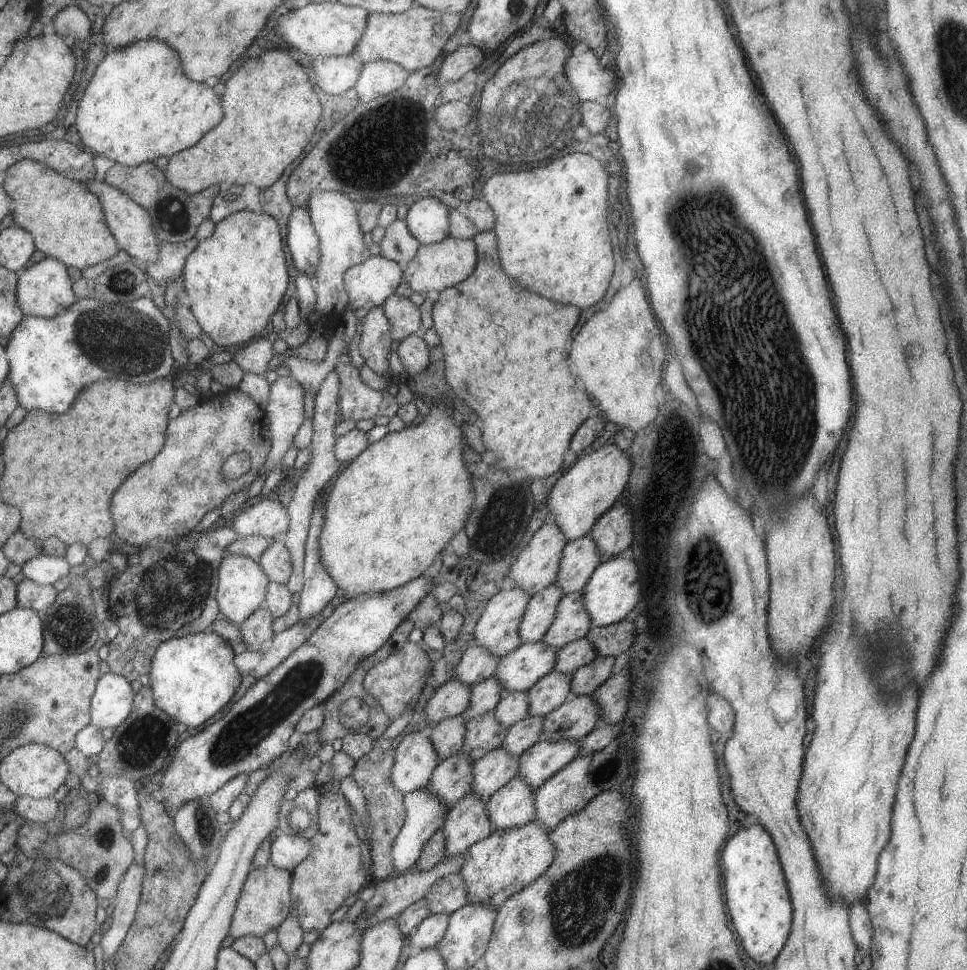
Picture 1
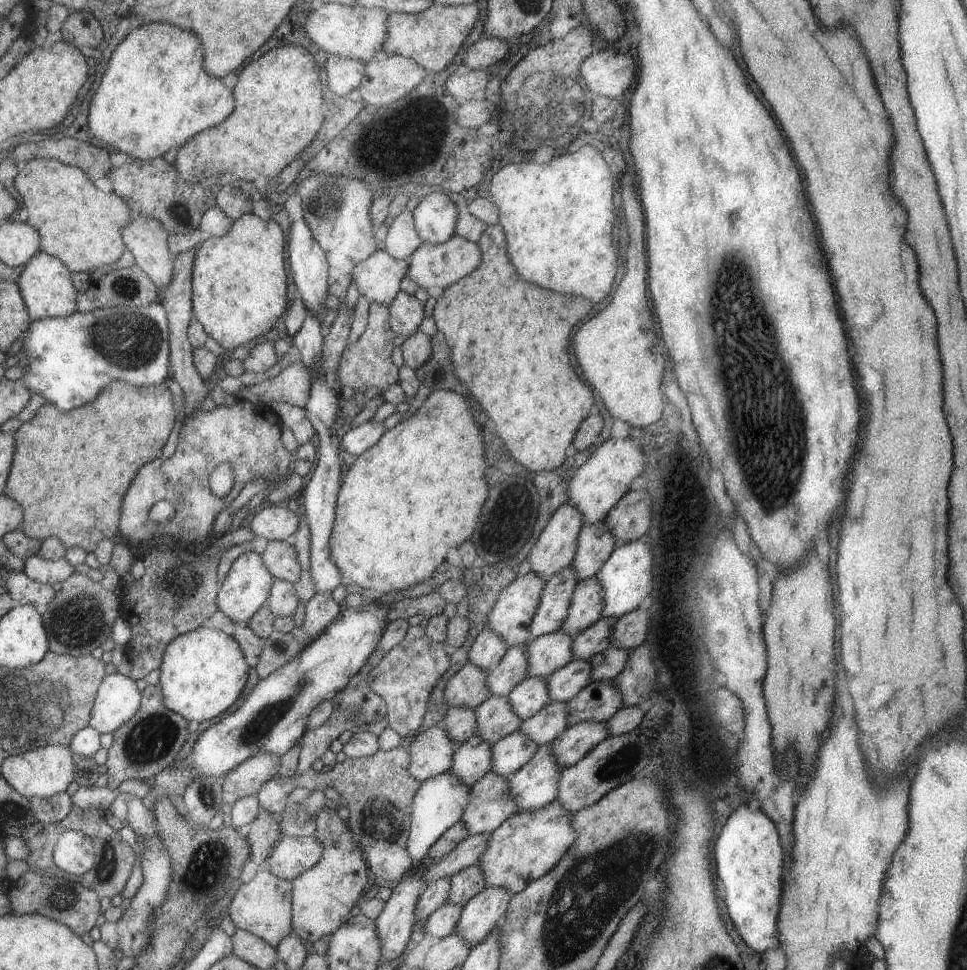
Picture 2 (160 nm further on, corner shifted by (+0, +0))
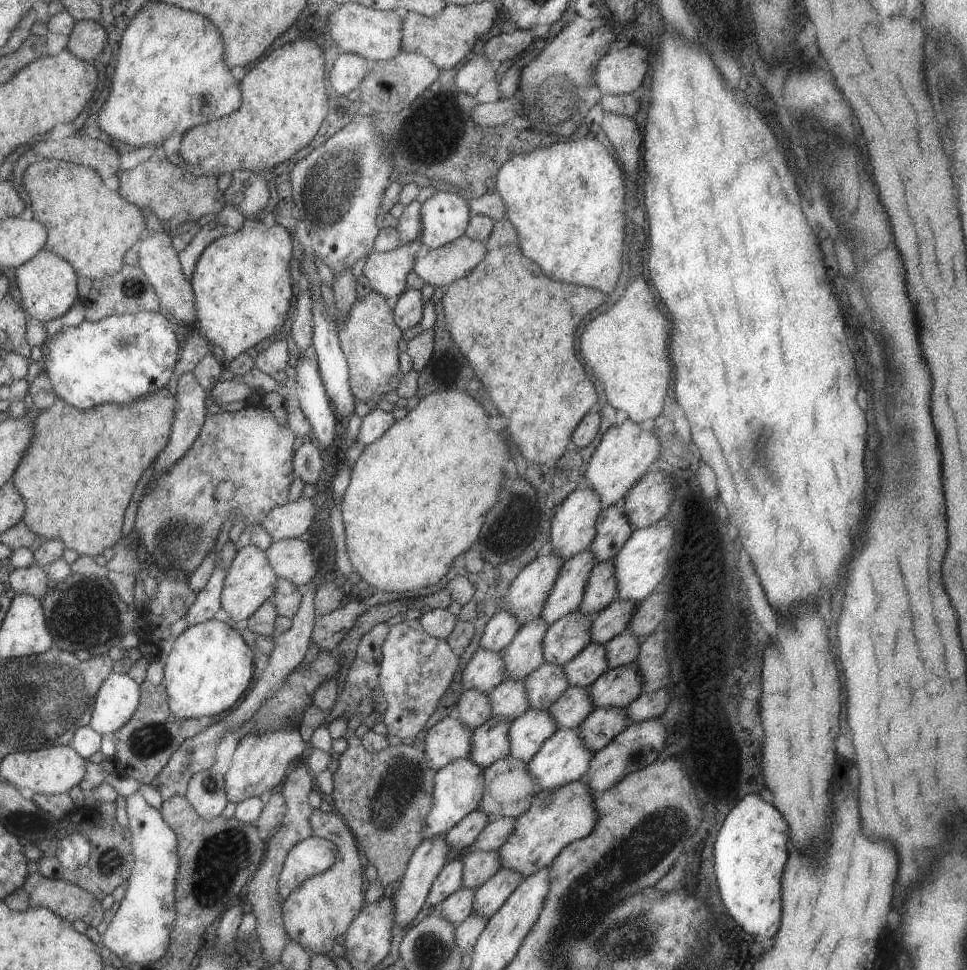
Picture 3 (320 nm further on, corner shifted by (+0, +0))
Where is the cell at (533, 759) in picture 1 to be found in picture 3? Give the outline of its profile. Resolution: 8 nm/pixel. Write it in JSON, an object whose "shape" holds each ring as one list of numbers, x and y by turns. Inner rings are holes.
{"shape":[[596,708,577,726,577,734,583,746,595,753,630,724,623,708]]}

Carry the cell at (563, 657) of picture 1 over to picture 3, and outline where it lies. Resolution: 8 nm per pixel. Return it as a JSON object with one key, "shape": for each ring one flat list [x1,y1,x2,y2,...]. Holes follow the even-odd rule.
{"shape":[[616,599,607,608,601,610,593,617,591,628,589,628,589,640,595,644,604,645,611,638,615,638,631,620,631,614,637,610,640,602,629,602,629,600]]}

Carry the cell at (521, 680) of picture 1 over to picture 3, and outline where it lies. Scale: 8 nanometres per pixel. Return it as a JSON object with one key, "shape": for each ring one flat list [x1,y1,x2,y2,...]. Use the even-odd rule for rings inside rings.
{"shape":[[569,612,549,625,541,640,543,663,563,666,585,649,593,615]]}

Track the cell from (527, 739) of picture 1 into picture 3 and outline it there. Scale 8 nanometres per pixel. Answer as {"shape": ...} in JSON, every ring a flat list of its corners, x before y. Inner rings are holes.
{"shape":[[569,686,545,712,549,712,557,730,577,729,595,709,587,687]]}

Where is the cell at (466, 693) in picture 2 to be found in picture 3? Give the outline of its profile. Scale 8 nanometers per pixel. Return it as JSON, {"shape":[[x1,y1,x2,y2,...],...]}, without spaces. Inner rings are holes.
{"shape":[[478,649,465,664,461,672,461,689,479,690,488,694,489,690,498,686,505,679,505,666,498,652]]}

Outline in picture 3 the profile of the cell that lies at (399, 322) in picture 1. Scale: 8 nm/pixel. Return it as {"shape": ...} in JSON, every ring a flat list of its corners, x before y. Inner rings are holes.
{"shape":[[406,288,391,303,393,321,397,328,403,332,418,324,422,318,423,306,424,302,420,290]]}

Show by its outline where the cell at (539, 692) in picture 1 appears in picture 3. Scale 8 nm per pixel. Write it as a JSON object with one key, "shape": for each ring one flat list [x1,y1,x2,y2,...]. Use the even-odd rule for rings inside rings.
{"shape":[[591,642,575,658,562,666,569,686,589,687,603,672,608,670,603,645]]}

